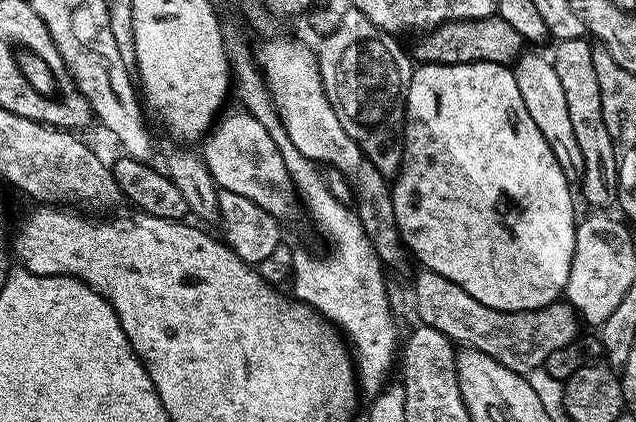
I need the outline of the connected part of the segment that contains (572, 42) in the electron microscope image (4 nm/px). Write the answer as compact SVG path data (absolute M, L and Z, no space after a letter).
M568 36L567 40L560 41L554 46L555 57L553 64L557 71L557 79L561 79L561 88L565 91L565 104L569 106L569 123L573 123L573 135L577 135L577 143L581 146L583 156L583 197L591 204L595 211L607 211L618 202L619 199L619 165L617 162L617 150L609 131L605 127L603 108L601 107L601 87L597 87L597 75L593 68L592 42L583 37Z

